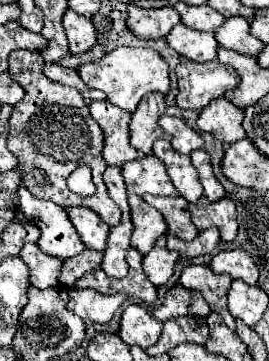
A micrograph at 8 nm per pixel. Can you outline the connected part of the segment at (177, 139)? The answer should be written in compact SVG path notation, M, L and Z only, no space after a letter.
M162 115L158 125L172 135L172 147L178 151L178 153L192 153L196 149L202 149L204 147L204 139L200 137L200 133L196 133L194 129L190 129L182 119L176 119L176 117L168 117L168 115Z

